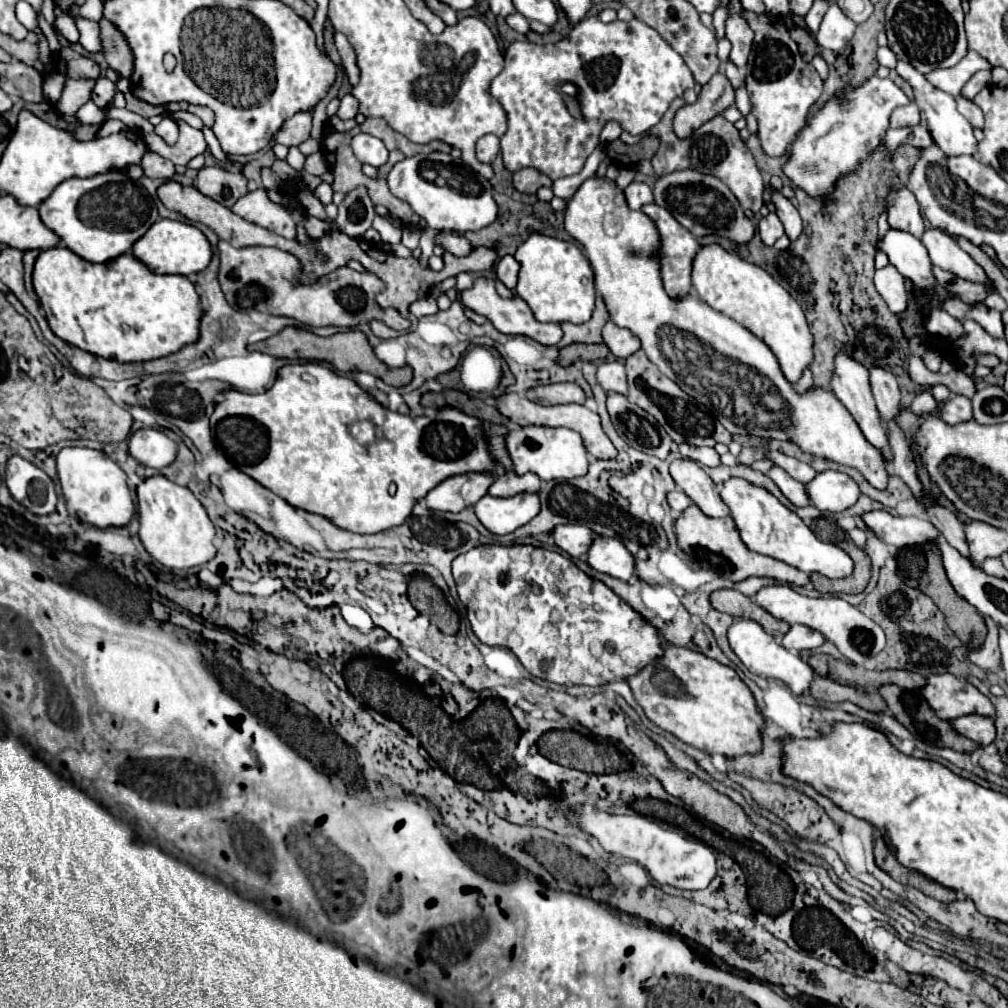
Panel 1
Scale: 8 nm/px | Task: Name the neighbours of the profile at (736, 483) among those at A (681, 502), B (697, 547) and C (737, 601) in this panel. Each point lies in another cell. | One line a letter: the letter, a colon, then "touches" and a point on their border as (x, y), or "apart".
A: apart
B: touches (766, 554)
C: apart

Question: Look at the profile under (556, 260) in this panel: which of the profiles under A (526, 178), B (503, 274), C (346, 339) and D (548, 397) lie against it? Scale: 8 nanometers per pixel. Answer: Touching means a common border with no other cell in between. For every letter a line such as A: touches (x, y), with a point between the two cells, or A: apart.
A: apart
B: touches (519, 270)
C: apart
D: apart

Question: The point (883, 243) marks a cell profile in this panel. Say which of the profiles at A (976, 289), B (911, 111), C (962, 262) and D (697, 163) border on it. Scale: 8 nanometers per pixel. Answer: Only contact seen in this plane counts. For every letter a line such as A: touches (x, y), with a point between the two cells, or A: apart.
A: touches (932, 273)
B: apart
C: touches (927, 251)
D: apart

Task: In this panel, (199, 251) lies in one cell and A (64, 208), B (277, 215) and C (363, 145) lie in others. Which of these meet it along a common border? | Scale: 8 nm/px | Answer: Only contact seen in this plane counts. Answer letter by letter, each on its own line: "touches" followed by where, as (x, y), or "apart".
A: touches (144, 234)
B: apart
C: apart

